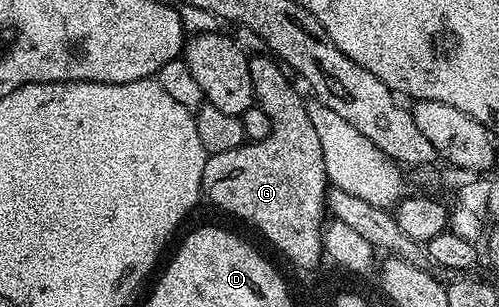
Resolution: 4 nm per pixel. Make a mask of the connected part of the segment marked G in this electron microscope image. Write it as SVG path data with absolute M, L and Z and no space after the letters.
M264 55L249 56L249 73L256 107L271 118L271 134L262 140L241 144L235 150L209 156L201 165L201 191L206 201L209 199L227 215L238 216L243 223L258 228L285 255L289 264L297 260L298 264L308 265L317 258L317 225L327 218L331 176L325 171L323 146L319 146L319 134L315 134L315 126L311 126L307 100L289 81L290 73L272 55Z

